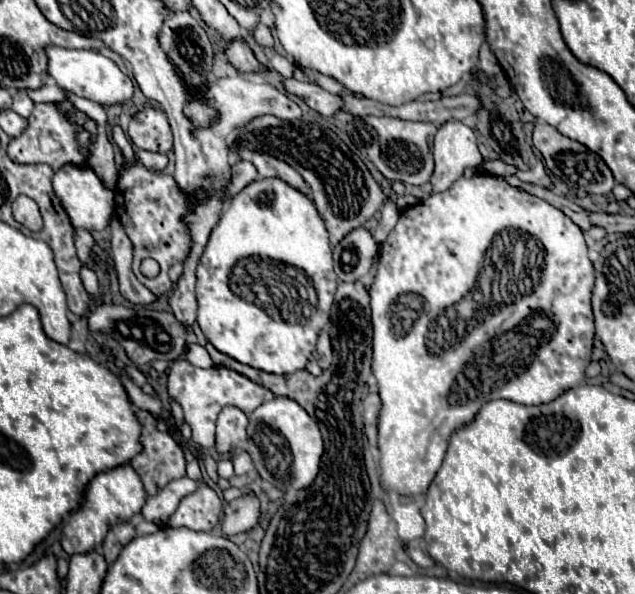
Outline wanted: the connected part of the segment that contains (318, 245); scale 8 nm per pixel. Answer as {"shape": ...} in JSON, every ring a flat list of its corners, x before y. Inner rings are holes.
{"shape":[[264,178,264,180,256,180,252,182,250,186,246,186,242,192,238,192,226,212,220,216,216,228,212,230,210,234,210,240,206,244,206,250,204,254,200,256,200,262,198,262,198,272,196,272,196,300,198,300,198,324,206,336,206,340,222,354,242,362,242,364,248,364,252,368,258,368,258,370,264,370,264,372,270,372,270,374,292,374,292,372,298,372,298,370,304,370,306,368,306,362,310,358,310,354,316,350,316,340,318,340,318,332,322,328,326,328,327,324,330,324,330,311,332,304,334,304,334,292,336,292,336,274,334,274,332,246,328,242,328,232,324,228,324,222,314,206,314,202,310,198,306,198,302,192,294,190,292,186,288,186,286,182,278,180,278,178],[236,266,242,268,242,274,236,276],[286,266,292,266,296,270,300,270,302,274,296,274,296,276,288,276,288,272,284,272],[232,284,234,288,238,290,240,286,242,288,254,288,254,292,234,292,232,290]]}

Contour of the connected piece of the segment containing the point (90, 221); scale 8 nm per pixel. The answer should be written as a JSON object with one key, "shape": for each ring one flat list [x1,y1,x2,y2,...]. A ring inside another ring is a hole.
{"shape":[[66,164,52,176,52,188,58,196,60,204,64,206,66,214,70,216,70,222,74,228,84,230,104,230,104,226,110,220,112,208,114,208,114,196,108,188,104,188,102,180,94,174,90,166,74,166]]}

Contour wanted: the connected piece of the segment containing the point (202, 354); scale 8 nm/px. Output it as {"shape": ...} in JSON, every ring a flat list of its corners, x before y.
{"shape":[[188,344,188,348,186,348,186,360,190,364,194,364,194,366,200,366,200,368,212,368,214,366,214,362,208,356,206,348,202,348,198,344]]}

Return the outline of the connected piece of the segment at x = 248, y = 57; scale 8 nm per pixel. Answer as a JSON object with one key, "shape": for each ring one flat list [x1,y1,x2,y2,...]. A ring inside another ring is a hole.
{"shape":[[244,40,232,42,228,46,228,50,226,50,226,58,242,74,250,74,250,72,258,72,260,70,260,64,258,64,254,52,250,50,250,46]]}

